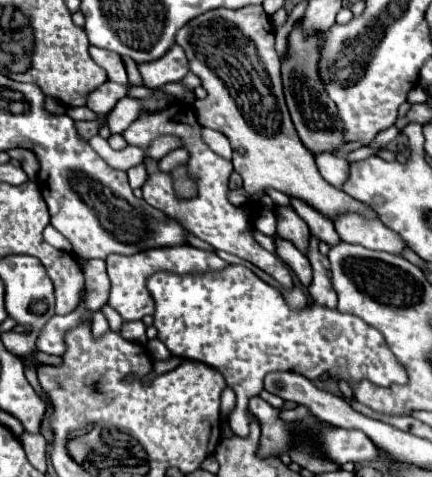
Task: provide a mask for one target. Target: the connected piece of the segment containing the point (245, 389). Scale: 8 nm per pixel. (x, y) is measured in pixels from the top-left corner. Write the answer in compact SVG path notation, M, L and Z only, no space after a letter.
M228 265L222 271L206 271L206 273L188 273L178 275L172 271L158 271L148 277L146 287L154 299L154 327L158 331L158 339L168 347L172 355L194 359L206 363L222 373L226 385L236 393L236 407L228 415L228 427L234 435L246 437L250 429L250 409L248 401L254 395L260 395L262 379L270 371L294 371L314 381L322 375L328 375L334 383L346 381L348 385L360 383L362 379L374 383L376 387L404 385L408 381L406 369L398 363L392 351L386 347L384 337L378 329L366 325L362 319L350 313L340 313L338 309L328 309L316 303L308 303L304 309L292 309L282 293L264 283L244 265Z

